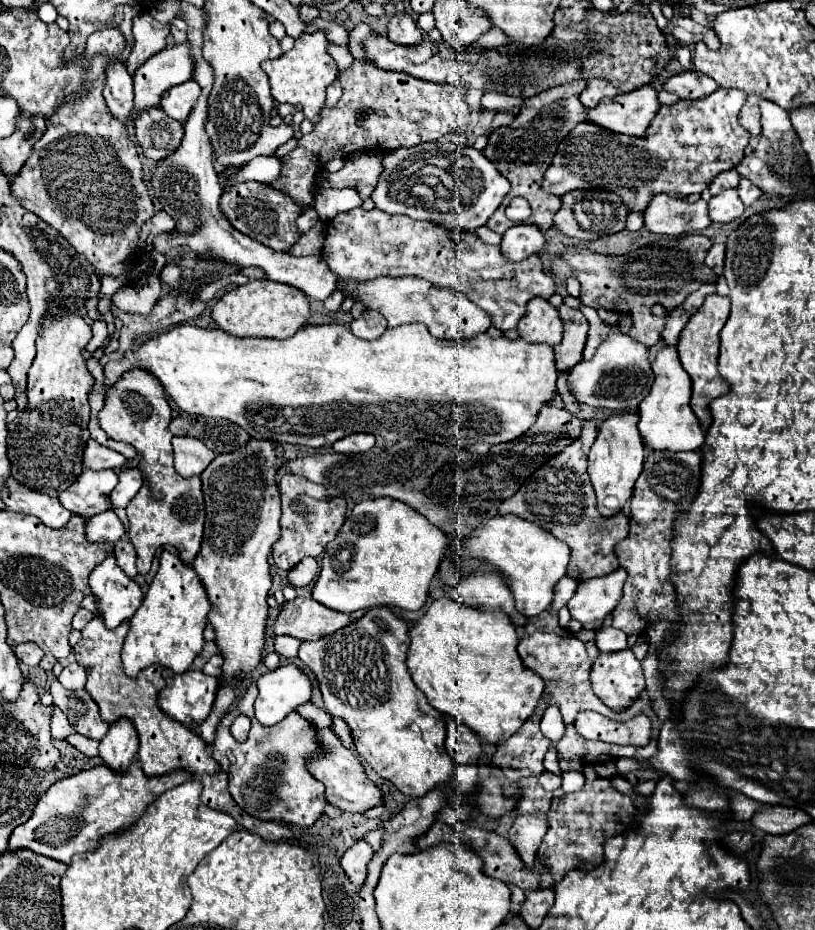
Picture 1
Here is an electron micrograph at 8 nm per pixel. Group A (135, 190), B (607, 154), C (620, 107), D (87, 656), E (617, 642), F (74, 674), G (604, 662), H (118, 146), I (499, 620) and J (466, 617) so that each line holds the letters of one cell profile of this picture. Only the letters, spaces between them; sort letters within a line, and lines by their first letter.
A H
B
C
D
E
F
G
I J

